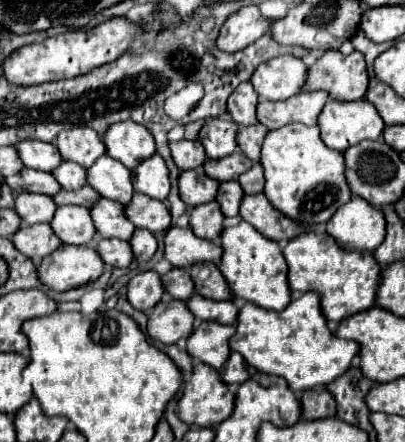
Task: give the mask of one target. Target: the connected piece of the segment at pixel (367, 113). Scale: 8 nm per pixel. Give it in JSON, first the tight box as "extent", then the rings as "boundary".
{"extent":[318,99,384,153],"boundary":[[[330,99],[318,117],[318,127],[324,145],[342,153],[364,139],[378,139],[384,121],[366,99],[350,103]]]}

